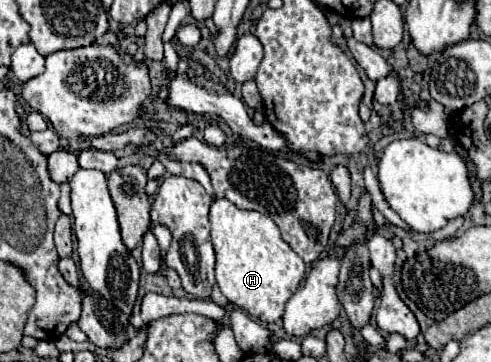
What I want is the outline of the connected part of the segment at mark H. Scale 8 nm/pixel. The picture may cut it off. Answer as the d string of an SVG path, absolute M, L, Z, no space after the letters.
M214 199L210 225L216 251L216 285L224 297L260 323L272 325L280 321L286 301L296 293L304 277L304 261L282 241L276 223L258 211L242 211L226 199Z

